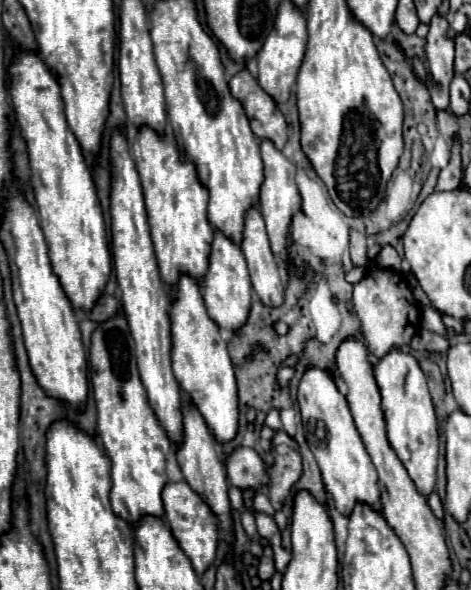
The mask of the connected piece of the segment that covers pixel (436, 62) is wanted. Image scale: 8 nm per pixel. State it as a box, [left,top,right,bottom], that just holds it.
[426,16,454,110]

